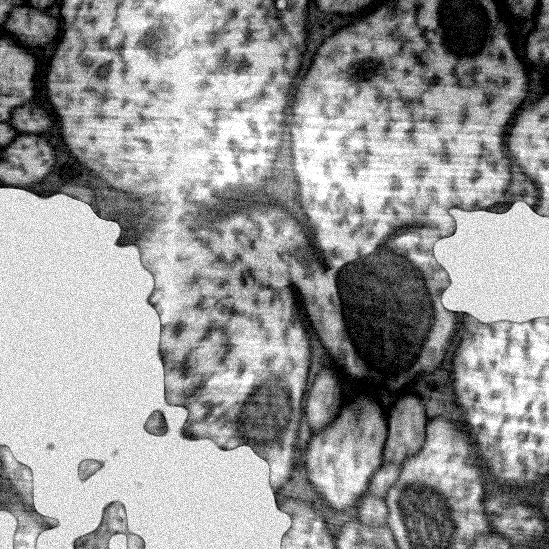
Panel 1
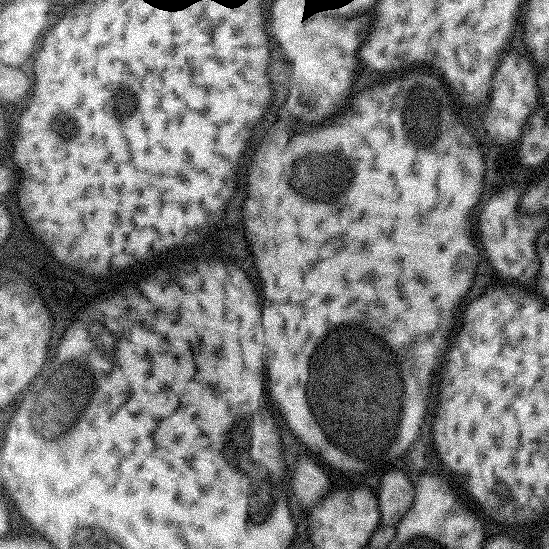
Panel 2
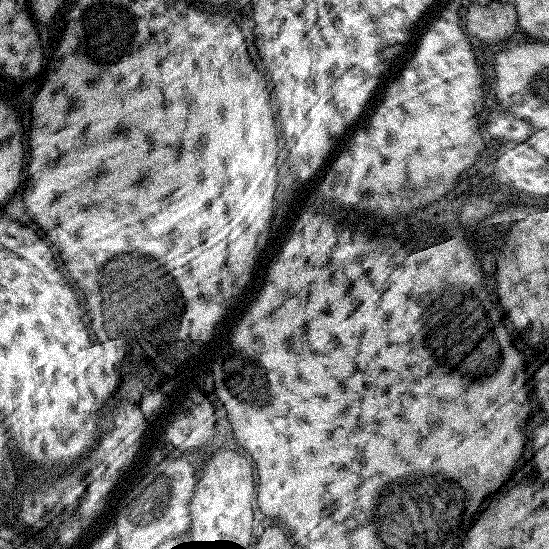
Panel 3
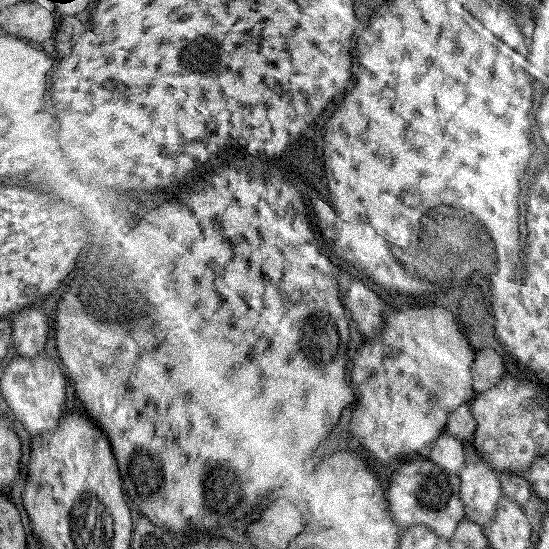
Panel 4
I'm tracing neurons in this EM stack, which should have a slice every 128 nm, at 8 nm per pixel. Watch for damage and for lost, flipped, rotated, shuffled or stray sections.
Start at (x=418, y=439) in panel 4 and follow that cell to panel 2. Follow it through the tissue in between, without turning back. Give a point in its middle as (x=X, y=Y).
(x=340, y=529)

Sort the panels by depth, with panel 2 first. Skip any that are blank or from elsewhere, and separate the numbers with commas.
2, 1, 3, 4

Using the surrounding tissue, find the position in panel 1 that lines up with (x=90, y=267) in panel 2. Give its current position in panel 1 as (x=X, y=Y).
(x=145, y=202)

